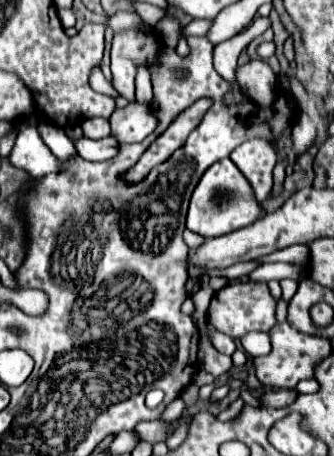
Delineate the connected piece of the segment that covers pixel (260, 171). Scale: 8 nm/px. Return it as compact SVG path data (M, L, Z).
M252 139L236 147L230 159L238 165L238 169L252 183L256 199L262 203L274 185L272 169L278 161L276 151L264 139Z

